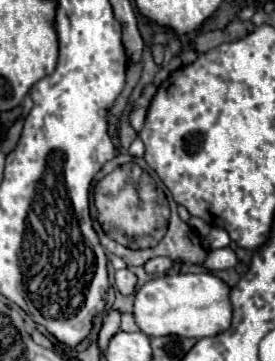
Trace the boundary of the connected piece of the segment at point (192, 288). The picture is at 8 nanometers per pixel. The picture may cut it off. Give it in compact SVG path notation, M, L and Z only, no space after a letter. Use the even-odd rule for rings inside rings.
M211 272L201 274L167 274L149 280L135 294L135 320L149 336L185 336L203 338L217 336L231 326L233 306L229 300L229 286Z

